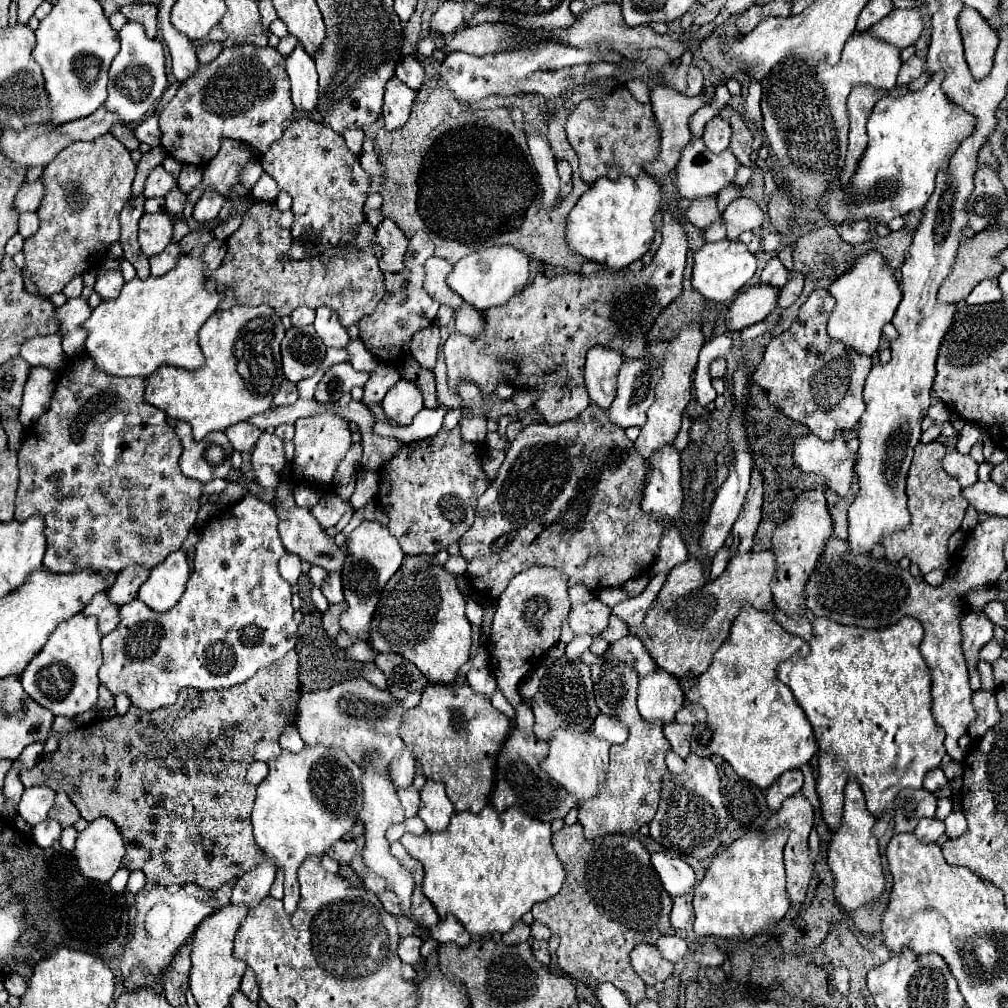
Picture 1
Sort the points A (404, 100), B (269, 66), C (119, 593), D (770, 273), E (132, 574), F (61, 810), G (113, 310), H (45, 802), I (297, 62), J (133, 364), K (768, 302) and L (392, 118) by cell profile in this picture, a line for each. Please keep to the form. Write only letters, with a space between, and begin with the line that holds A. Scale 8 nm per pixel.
A L
B
C E
D
F
G J
H
I
K

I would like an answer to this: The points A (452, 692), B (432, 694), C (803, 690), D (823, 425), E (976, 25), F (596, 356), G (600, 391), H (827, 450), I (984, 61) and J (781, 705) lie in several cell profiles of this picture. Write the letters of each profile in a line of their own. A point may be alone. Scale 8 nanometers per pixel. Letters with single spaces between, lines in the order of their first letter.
A B
C
D
E I
F G
H
J

